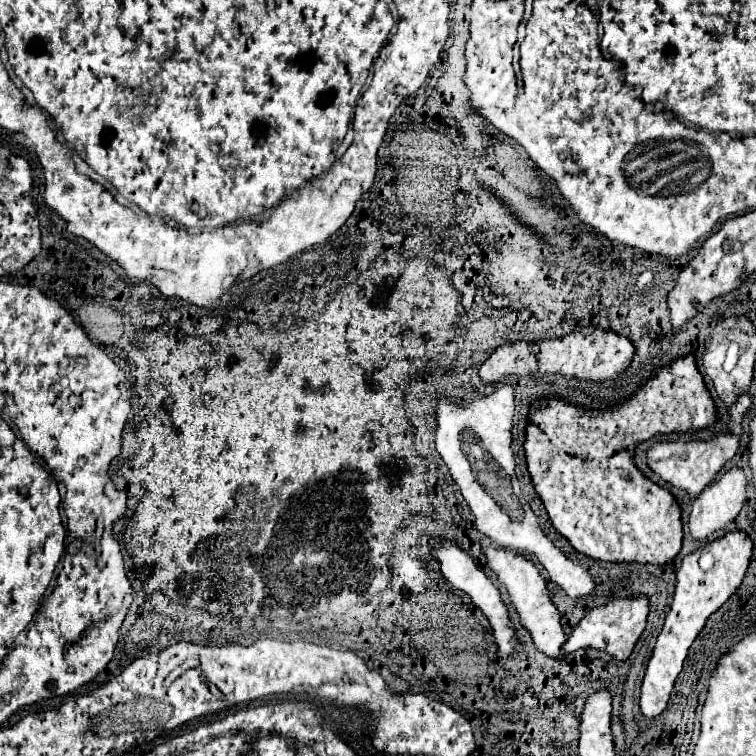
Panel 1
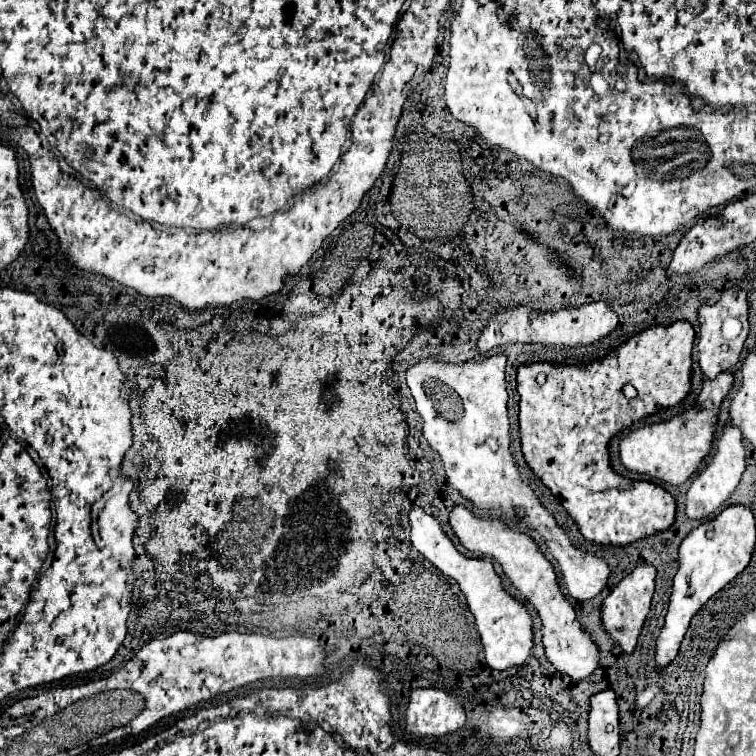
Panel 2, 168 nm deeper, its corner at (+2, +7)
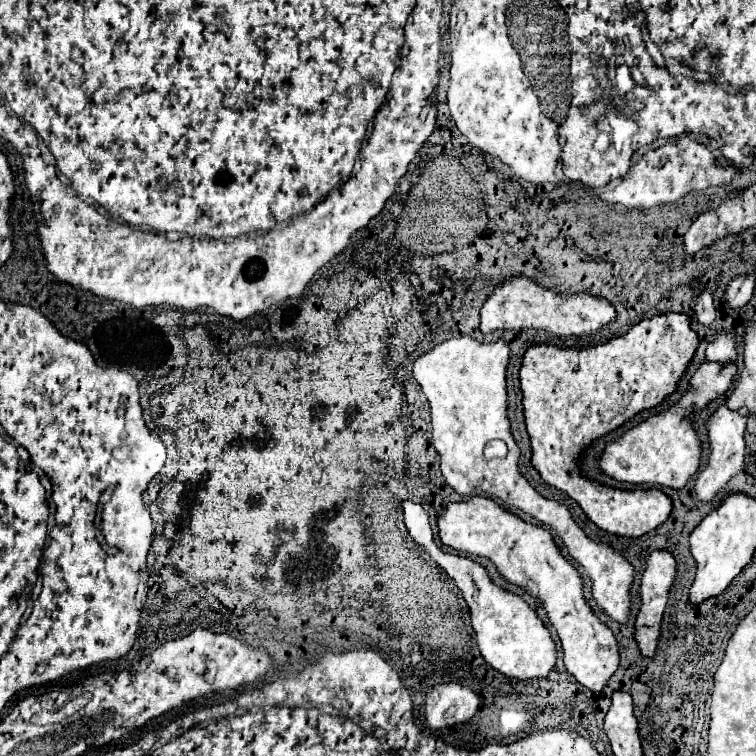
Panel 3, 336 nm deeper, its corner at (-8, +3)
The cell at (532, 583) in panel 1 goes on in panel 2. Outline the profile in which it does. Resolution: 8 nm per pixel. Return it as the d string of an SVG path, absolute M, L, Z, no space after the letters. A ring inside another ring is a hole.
M456 506L450 512L450 526L454 528L464 548L494 558L502 566L504 574L510 578L512 586L536 608L542 622L542 644L554 668L574 680L584 680L588 674L592 674L598 666L598 648L578 624L574 608L568 604L558 588L552 564L540 554L536 542L526 534L506 528L500 520L480 520L464 506Z

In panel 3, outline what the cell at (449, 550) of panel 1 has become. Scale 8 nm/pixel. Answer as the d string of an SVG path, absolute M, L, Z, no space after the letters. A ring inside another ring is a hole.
M404 500L402 514L410 538L430 554L430 558L448 574L448 578L456 584L462 598L466 600L470 610L470 622L476 634L476 644L480 648L482 658L494 670L502 672L508 678L518 678L518 680L546 678L556 664L556 646L550 638L548 628L536 616L536 612L520 596L498 588L478 562L464 556L446 554L442 548L438 548L432 538L430 518L420 504L412 500Z

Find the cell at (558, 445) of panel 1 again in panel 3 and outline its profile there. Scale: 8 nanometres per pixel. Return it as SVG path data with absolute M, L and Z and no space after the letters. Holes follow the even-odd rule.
M666 312L666 314L660 314L660 316L654 316L654 318L646 318L646 320L640 320L638 324L634 324L628 332L624 332L622 336L616 336L604 344L596 344L596 346L582 346L582 348L560 348L560 346L552 346L552 344L530 344L528 350L524 352L524 358L522 358L522 368L520 368L520 390L522 390L522 404L524 404L524 422L526 422L526 430L528 430L528 436L530 436L530 444L532 444L532 466L538 470L538 474L542 476L542 480L562 492L566 492L572 500L578 502L578 506L584 510L584 514L604 532L610 532L610 534L616 534L616 536L626 536L626 538L638 538L650 530L654 530L656 526L660 526L672 512L672 500L660 492L660 490L616 490L616 488L608 488L608 486L602 486L594 480L588 480L584 478L580 472L578 472L578 454L582 448L586 448L594 438L600 438L616 428L620 428L626 420L630 420L632 416L636 416L640 410L646 410L646 408L652 408L656 404L660 404L668 394L672 394L676 390L676 384L678 380L682 378L684 370L688 368L694 352L698 348L698 336L696 332L690 328L690 318L686 314L676 314L676 312Z

